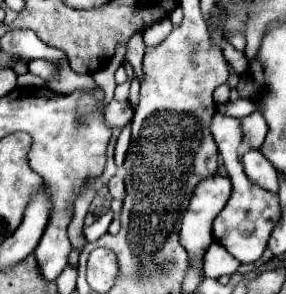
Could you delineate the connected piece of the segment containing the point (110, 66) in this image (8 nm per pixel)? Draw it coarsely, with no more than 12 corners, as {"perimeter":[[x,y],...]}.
{"perimeter":[[127,43],[117,45],[113,59],[92,74],[97,86],[106,93],[105,107],[114,98],[114,75],[123,63]]}

